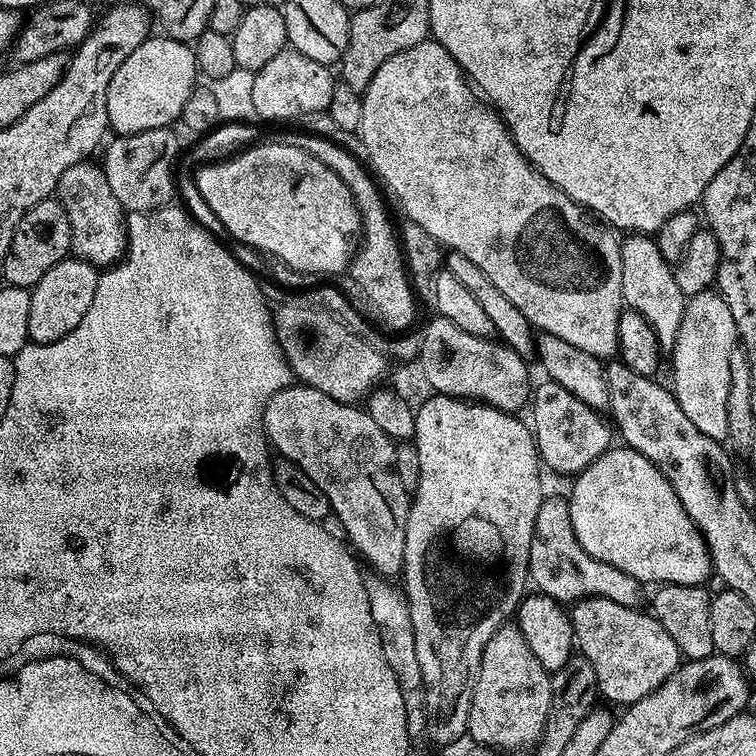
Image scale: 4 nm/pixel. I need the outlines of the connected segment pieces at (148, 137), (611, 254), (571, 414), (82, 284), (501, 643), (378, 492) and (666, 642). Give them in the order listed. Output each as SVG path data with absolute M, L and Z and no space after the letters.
M171 127L142 130L129 136L116 136L107 141L103 149L102 167L114 198L123 206L125 213L152 212L155 208L171 205L176 192L176 180L172 176L172 163L180 152L180 144Z
M431 38L418 42L398 54L386 58L385 61L377 63L374 70L376 73L373 74L368 89L363 89L362 92L362 118L358 137L360 136L361 142L364 143L364 152L368 155L367 163L370 165L371 171L380 180L384 179L385 186L396 195L397 202L404 207L404 212L408 215L405 217L411 223L422 226L422 230L426 230L426 234L430 234L430 238L434 238L440 243L441 249L457 252L470 258L470 262L474 262L474 266L478 266L478 270L482 270L482 274L489 280L492 287L504 295L505 301L517 313L520 311L534 327L540 328L536 330L543 334L554 334L554 338L562 338L562 342L570 342L570 346L578 346L580 352L594 354L597 358L607 357L609 355L609 353L607 354L608 344L610 348L610 330L614 330L620 321L624 299L620 240L617 233L609 225L593 216L588 209L580 204L575 204L566 194L562 194L562 190L558 190L558 186L550 183L542 173L537 172L528 163L528 159L512 141L512 136L505 128L503 120L495 111L485 107L481 97L474 91L473 85L462 75L458 62L454 62L454 58L450 58L450 54L439 42Z
M545 379L544 384L535 385L530 396L530 409L532 408L532 420L530 419L530 431L536 441L536 454L545 469L552 472L561 472L567 478L575 477L583 468L590 465L607 452L614 444L614 428L607 419L600 417L601 413L591 408L586 402L574 398L570 390L562 390L553 380Z
M79 258L59 260L30 289L30 316L28 318L28 338L34 344L49 344L74 330L82 320L82 314L90 310L96 284L100 281L97 265Z
M505 622L500 629L486 642L480 655L479 665L474 673L474 683L471 685L472 701L468 711L467 735L472 736L472 744L491 748L528 748L535 740L539 741L548 724L548 714L554 707L554 688L549 673L530 654L530 646L526 646L526 638L522 638L520 629L515 623Z
M293 382L268 399L268 405L264 407L264 434L267 443L275 451L277 448L283 459L302 469L306 478L310 478L310 482L314 482L314 486L326 494L331 515L340 519L345 532L343 535L358 553L359 559L363 563L365 560L372 567L373 573L385 578L399 577L404 570L406 496L404 500L400 480L392 469L397 445L374 422L367 410L356 404L344 404L341 400L330 398L330 394L322 394L322 390Z
M601 596L575 601L570 608L572 639L579 655L588 661L601 697L627 706L646 698L682 663L678 646L655 616L639 607L627 608Z

